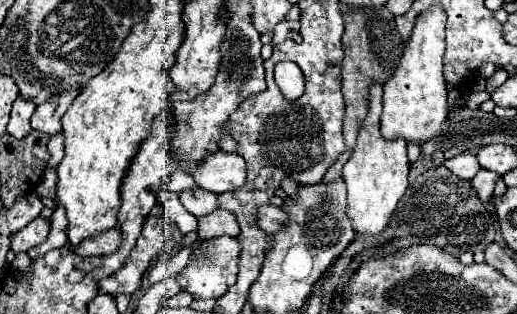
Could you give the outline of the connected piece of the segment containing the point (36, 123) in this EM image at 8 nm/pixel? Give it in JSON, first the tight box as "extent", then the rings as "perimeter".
{"extent":[31,92,75,136],"perimeter":[[[65,92],[63,96],[53,96],[47,104],[37,106],[35,114],[31,116],[31,128],[55,136],[61,132],[61,116],[67,112],[71,102],[75,100],[75,92]]]}

